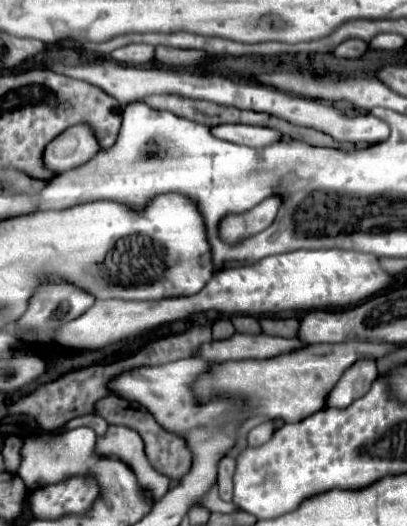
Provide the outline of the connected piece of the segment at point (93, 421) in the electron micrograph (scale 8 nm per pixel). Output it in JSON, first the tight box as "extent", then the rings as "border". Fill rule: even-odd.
{"extent":[63,415,107,435],"border":[[[83,415],[83,417],[75,417],[75,419],[71,419],[69,423],[65,423],[65,425],[63,425],[63,431],[75,429],[75,427],[79,427],[79,425],[89,425],[89,427],[93,427],[99,435],[103,435],[103,431],[107,429],[105,419],[101,419],[99,415]]]}

